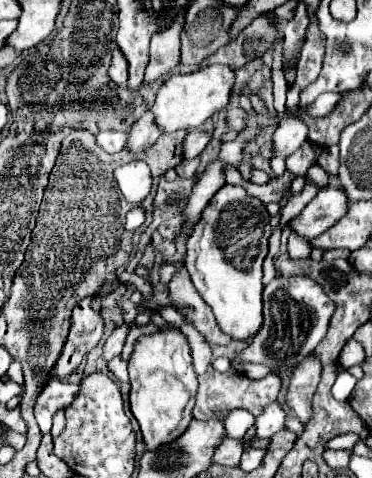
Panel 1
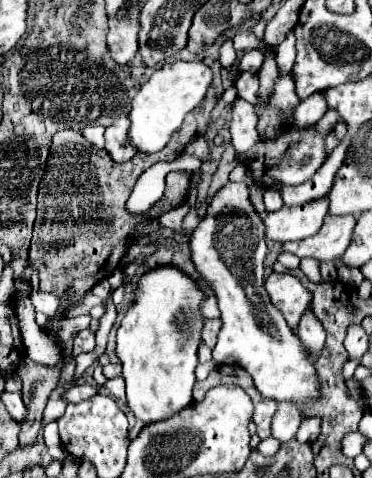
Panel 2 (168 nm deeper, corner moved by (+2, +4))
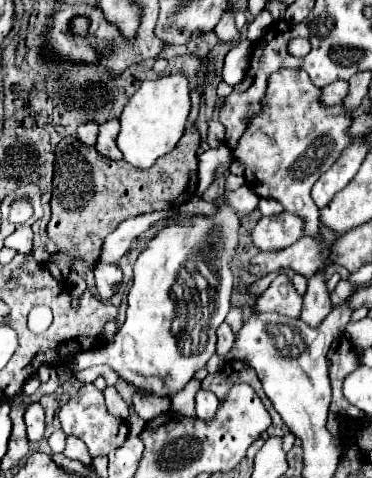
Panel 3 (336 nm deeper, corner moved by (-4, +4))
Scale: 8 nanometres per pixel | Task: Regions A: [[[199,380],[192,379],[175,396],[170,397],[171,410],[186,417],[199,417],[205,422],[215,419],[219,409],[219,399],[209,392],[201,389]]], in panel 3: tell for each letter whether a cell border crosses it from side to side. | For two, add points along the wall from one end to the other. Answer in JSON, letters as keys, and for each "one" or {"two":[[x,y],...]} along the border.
{"A":{"two":[[200,388],[194,398],[197,416]]}}

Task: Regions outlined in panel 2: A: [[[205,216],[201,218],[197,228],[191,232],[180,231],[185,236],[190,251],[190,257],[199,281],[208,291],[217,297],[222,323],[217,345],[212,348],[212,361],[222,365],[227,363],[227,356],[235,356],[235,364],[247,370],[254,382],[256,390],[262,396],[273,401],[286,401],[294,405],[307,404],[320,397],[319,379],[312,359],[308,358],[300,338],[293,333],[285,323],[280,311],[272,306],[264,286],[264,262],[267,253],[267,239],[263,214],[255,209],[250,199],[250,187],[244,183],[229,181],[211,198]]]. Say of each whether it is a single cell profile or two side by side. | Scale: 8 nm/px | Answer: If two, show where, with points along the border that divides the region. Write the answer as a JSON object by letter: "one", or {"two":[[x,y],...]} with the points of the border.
{"A":"one"}

